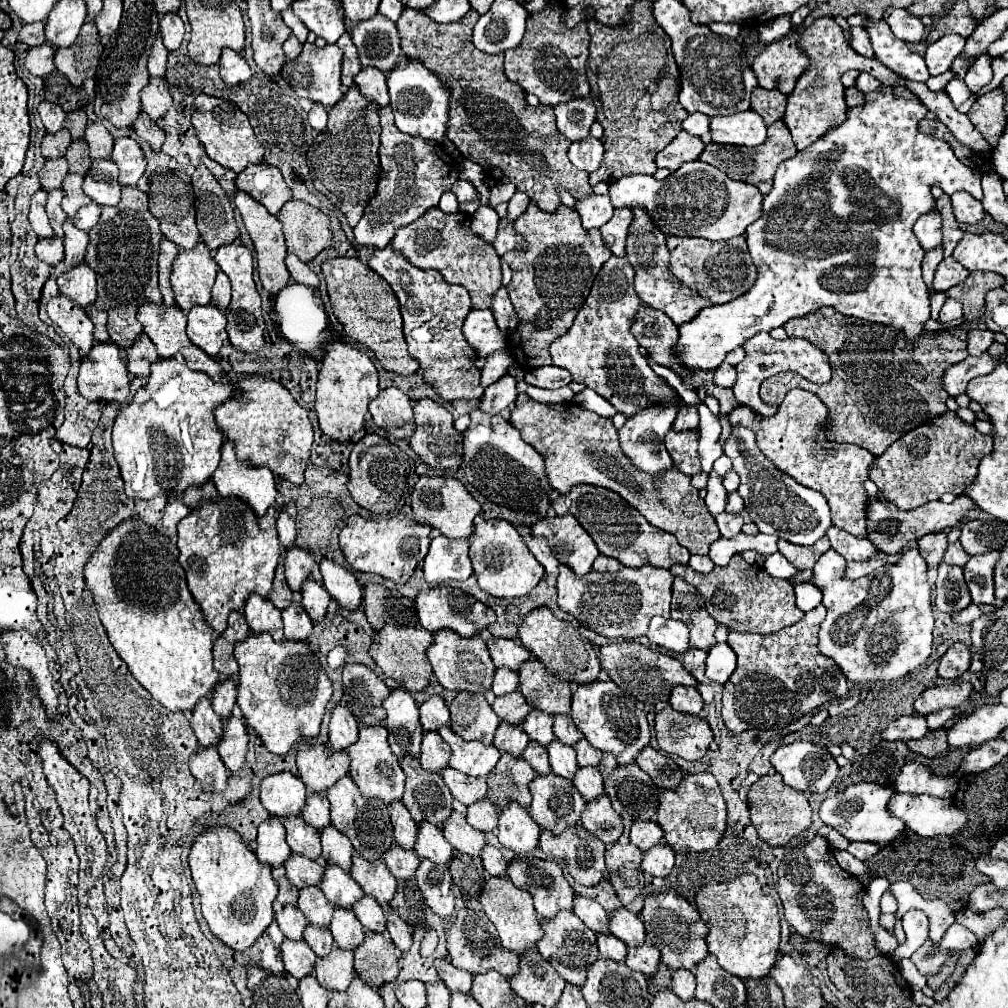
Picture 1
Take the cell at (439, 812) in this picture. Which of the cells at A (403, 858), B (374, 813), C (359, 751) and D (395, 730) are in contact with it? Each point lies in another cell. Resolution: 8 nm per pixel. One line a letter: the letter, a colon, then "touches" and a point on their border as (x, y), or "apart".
A: apart
B: apart
C: touches (405, 778)
D: touches (410, 755)

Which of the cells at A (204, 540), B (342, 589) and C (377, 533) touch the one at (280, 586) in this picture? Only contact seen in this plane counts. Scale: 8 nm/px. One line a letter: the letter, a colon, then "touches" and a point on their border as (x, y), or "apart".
A: touches (274, 574)
B: apart
C: apart

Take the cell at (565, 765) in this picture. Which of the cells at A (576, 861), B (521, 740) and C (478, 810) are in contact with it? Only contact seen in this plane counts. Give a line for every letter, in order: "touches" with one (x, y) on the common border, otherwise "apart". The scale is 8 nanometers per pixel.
A: apart
B: apart
C: apart

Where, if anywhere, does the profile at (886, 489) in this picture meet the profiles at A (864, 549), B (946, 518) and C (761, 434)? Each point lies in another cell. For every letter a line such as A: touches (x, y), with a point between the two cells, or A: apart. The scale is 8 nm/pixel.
A: apart
B: touches (911, 508)
C: touches (871, 468)

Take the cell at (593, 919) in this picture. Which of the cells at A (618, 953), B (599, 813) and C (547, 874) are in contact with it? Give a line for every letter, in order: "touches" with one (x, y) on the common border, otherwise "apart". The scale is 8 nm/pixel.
A: touches (603, 934)
B: apart
C: touches (573, 902)

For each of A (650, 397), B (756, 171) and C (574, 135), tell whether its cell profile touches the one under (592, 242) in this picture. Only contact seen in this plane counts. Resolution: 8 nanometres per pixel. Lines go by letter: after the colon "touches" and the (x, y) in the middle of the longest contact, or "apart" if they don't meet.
A: touches (576, 313)
B: apart
C: apart

